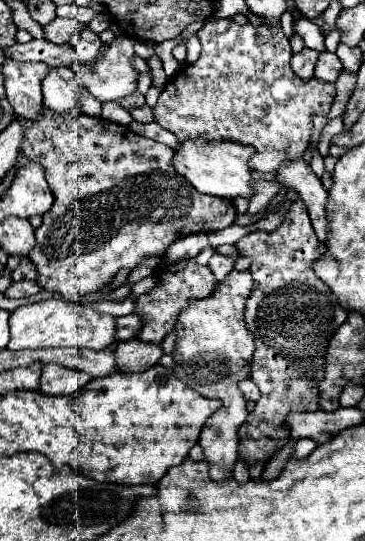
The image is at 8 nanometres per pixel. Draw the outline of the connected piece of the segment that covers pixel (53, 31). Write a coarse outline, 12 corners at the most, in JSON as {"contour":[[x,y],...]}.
{"contour":[[55,18],[45,28],[53,44],[67,44],[85,24],[73,18]]}

